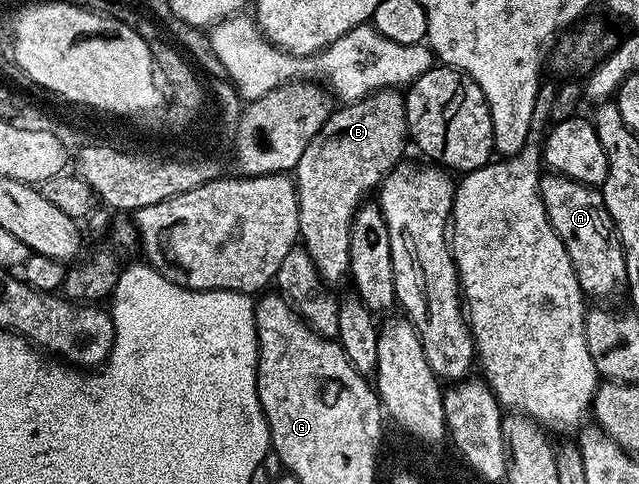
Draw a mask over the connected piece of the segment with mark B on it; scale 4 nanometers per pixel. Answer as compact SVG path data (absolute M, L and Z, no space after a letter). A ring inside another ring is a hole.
M399 89L375 91L363 99L348 102L347 107L336 106L331 116L321 125L317 137L305 145L301 161L297 161L293 172L295 192L299 198L299 239L303 250L307 251L317 265L317 273L324 283L334 285L348 278L351 270L349 261L349 229L355 210L367 195L376 190L383 178L404 158L403 150L409 147L407 129L407 100Z

